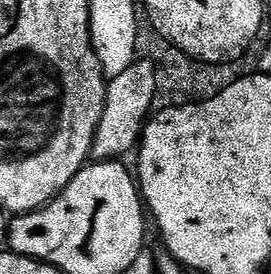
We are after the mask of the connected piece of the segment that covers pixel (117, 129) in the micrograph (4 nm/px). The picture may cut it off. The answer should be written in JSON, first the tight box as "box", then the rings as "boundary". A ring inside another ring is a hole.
{"box":[91,59,157,162],"boundary":[[[137,59],[125,69],[125,72],[108,80],[106,105],[101,121],[98,122],[97,133],[94,135],[94,145],[91,155],[98,162],[108,162],[122,158],[123,154],[131,152],[142,138],[143,128],[152,114],[151,105],[157,95],[157,73],[149,61]]]}

